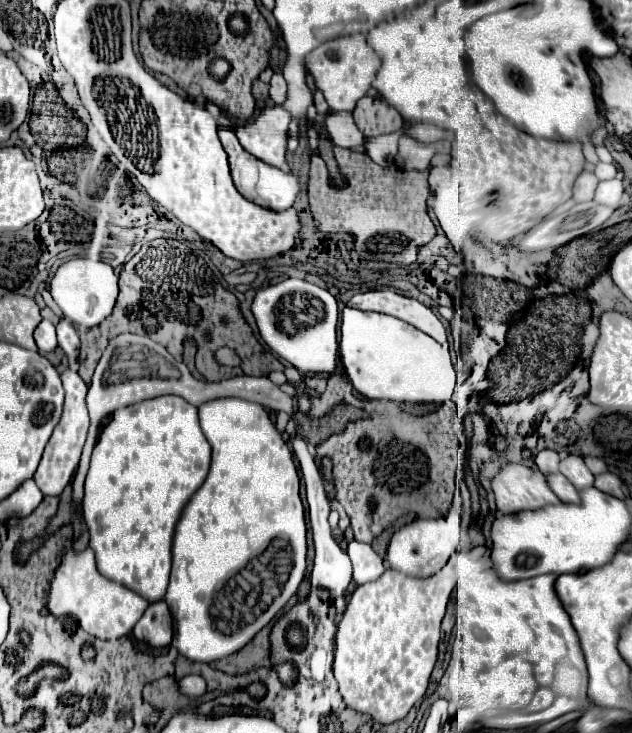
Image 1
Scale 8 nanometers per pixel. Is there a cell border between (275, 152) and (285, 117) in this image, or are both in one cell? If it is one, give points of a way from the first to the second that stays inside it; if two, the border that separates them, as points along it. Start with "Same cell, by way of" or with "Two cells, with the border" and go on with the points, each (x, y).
Same cell, by way of (274, 135)

